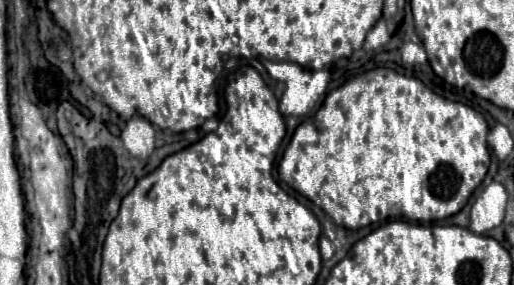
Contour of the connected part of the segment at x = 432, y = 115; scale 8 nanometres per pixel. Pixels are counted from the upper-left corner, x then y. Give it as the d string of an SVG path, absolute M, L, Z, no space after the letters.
M377 67L355 75L331 91L319 111L305 119L293 133L279 165L279 179L319 205L333 221L359 229L391 219L431 223L461 211L489 167L485 117L463 103L449 101L415 77Z

